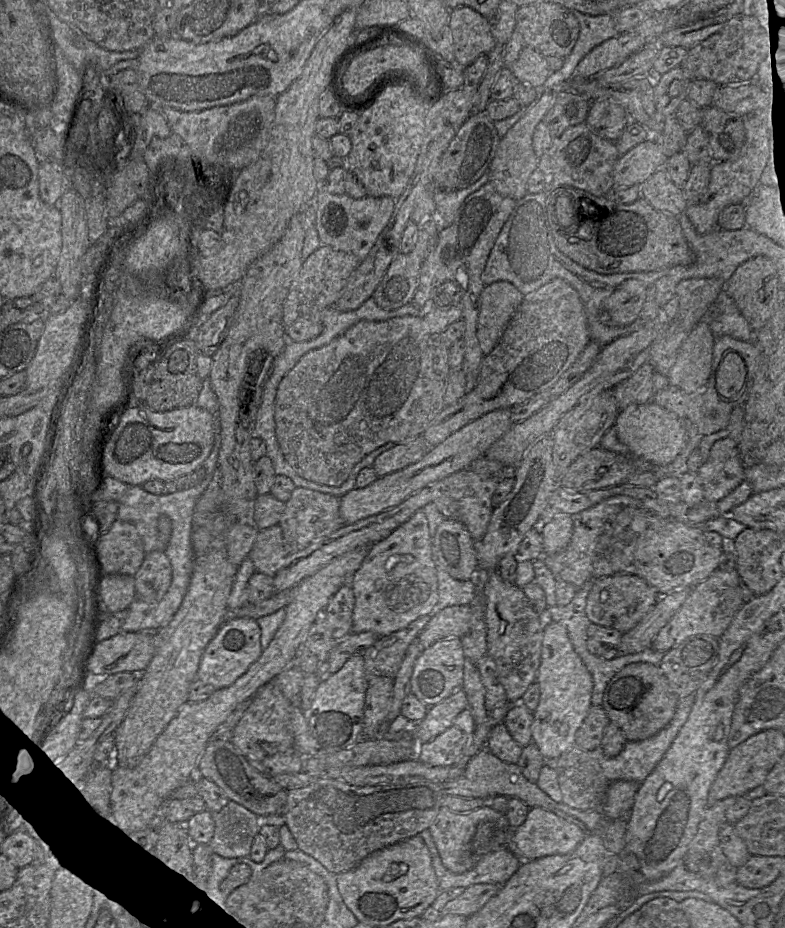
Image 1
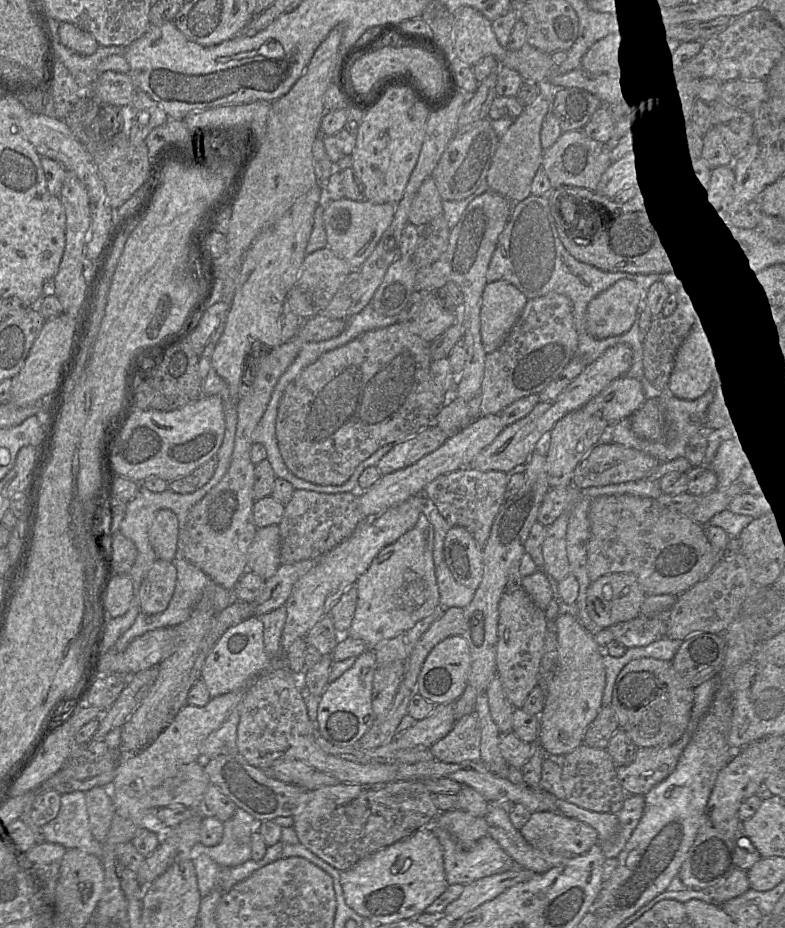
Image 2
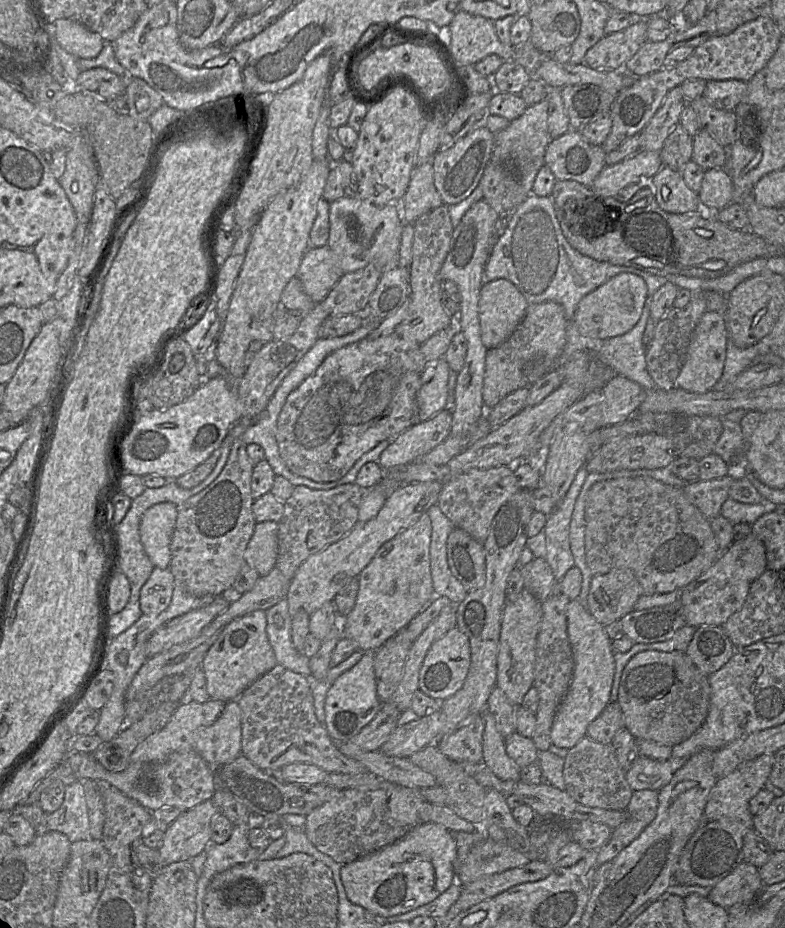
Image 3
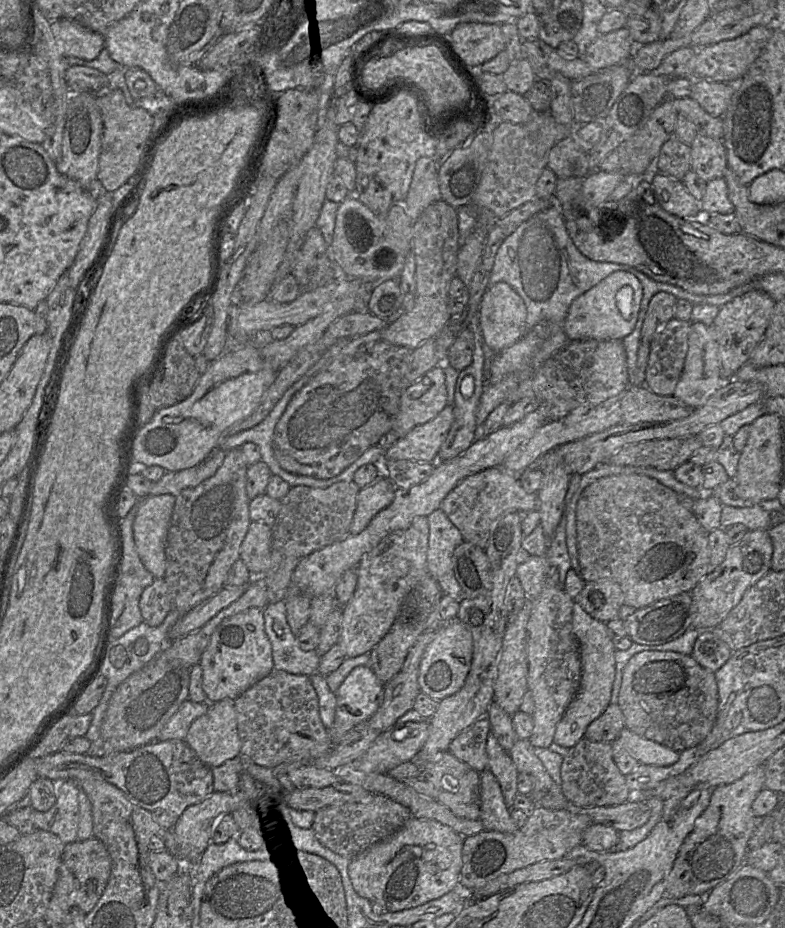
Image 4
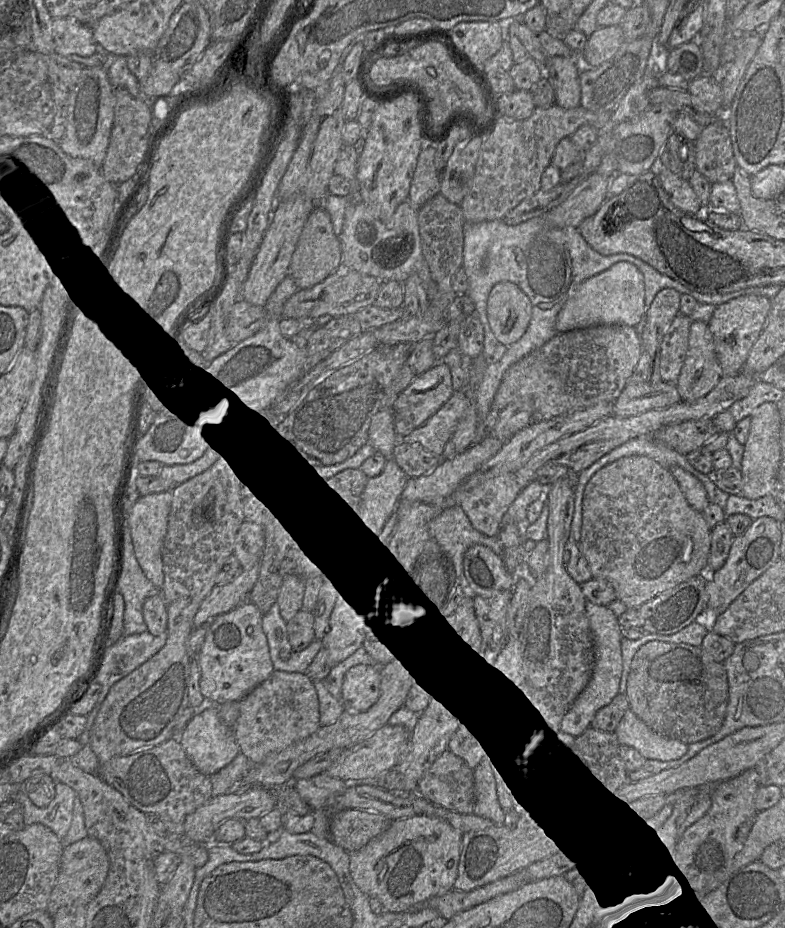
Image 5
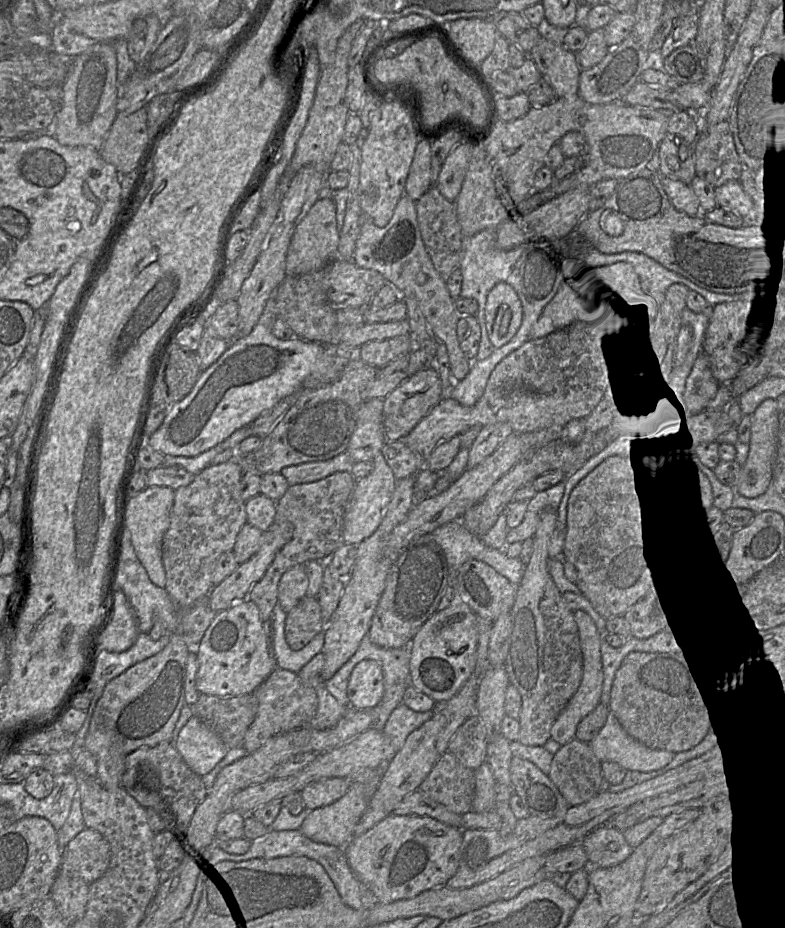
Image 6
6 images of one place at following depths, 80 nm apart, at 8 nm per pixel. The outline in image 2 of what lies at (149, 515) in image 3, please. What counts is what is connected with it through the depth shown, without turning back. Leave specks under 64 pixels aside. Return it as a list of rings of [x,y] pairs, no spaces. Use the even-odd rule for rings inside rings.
[[[169,509],[157,511],[149,529],[149,540],[157,559],[173,561],[178,546],[178,519]]]

